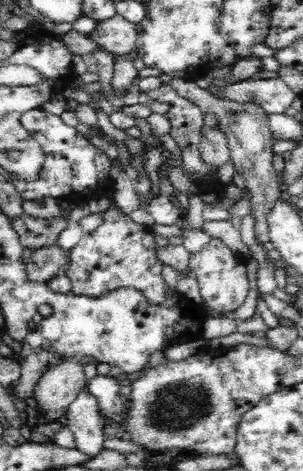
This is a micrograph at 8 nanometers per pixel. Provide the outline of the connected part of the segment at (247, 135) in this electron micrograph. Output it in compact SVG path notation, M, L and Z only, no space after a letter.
M172 78L168 83L177 90L177 94L181 97L185 97L199 106L203 113L214 113L216 115L218 125L228 139L230 160L233 162L236 171L245 179L247 190L251 193L255 240L261 242L261 244L270 241L268 214L275 203L285 194L283 184L279 179L279 172L271 164L274 155L271 147L273 147L275 139L273 139L273 132L269 128L269 114L253 101L239 103L228 98L221 99L207 89L197 86L195 82Z

